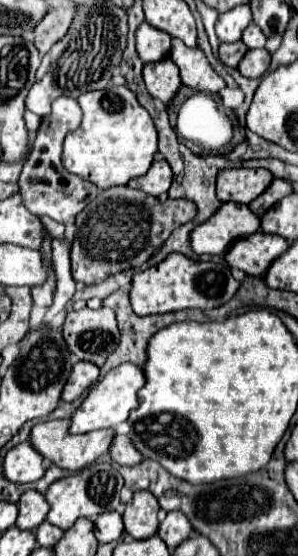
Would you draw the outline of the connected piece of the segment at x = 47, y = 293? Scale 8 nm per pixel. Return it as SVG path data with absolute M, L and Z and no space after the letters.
M51 269L51 275L49 275L47 283L41 285L41 287L31 289L31 293L33 293L33 303L39 305L39 307L49 307L51 301L53 301L53 289L55 289L55 273L53 273L53 269Z

